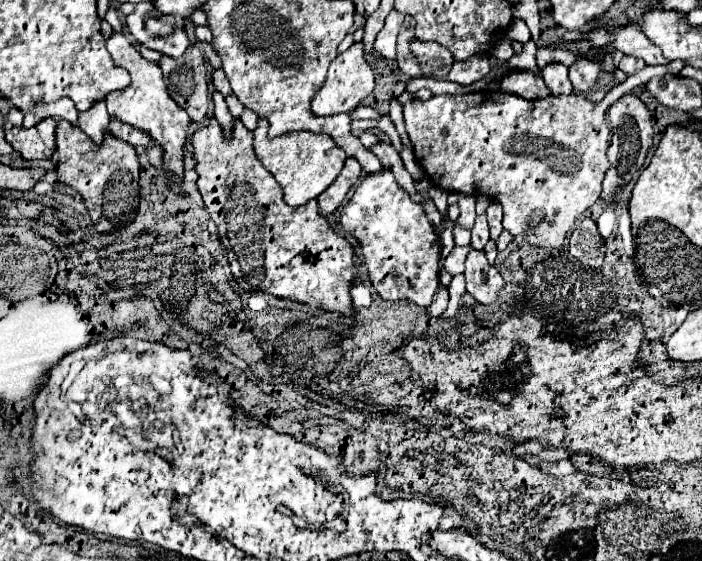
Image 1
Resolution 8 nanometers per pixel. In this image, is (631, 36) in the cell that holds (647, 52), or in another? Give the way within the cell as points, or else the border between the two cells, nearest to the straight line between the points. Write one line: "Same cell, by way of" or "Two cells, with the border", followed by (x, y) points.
Same cell, by way of (635, 47)

